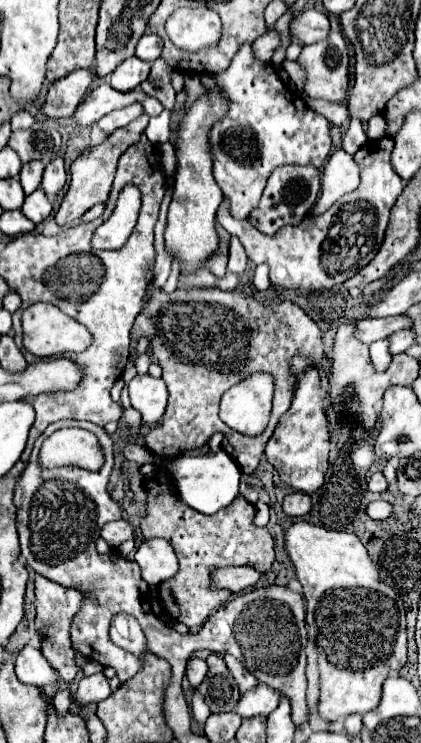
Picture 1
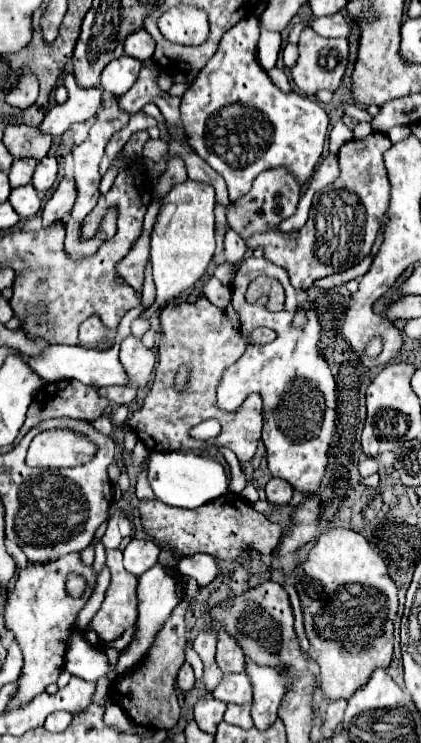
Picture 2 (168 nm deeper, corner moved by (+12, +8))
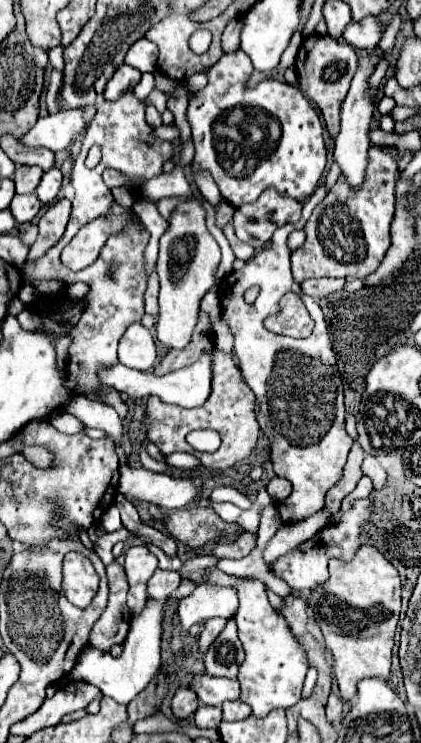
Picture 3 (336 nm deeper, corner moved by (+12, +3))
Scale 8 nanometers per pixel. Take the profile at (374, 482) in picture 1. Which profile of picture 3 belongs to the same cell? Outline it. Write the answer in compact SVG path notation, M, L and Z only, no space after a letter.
M366 455L364 463L362 463L362 473L374 481L374 489L380 489L386 483L386 471L380 467L376 457L372 457L372 455Z

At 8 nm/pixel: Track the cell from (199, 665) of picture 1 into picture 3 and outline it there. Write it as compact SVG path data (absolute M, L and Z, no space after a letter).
M186 685L186 687L180 687L172 699L172 713L178 717L178 719L184 719L188 715L192 715L194 711L198 709L198 697L196 693Z

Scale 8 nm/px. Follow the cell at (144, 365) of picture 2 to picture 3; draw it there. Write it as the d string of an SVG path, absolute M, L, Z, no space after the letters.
M140 323L130 325L124 337L120 339L118 359L122 365L138 371L148 371L156 359L156 345L152 333Z

